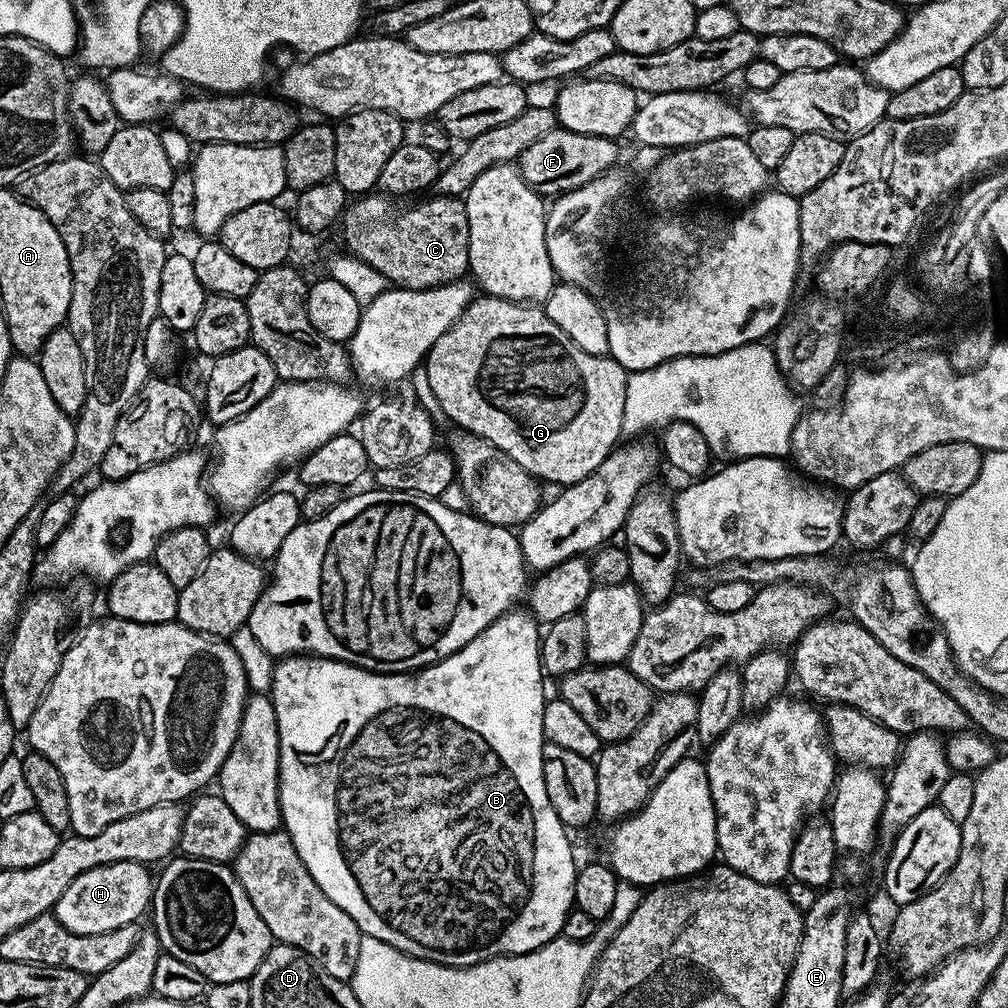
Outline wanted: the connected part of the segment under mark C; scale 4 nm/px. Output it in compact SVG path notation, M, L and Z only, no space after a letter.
M433 195L433 200L424 200L421 204L416 204L413 208L404 208L401 212L396 212L396 208L391 199L379 198L380 200L368 200L372 198L360 198L360 200L351 205L345 211L342 217L342 225L344 224L344 240L348 243L347 251L358 257L362 262L366 262L370 266L374 266L374 270L378 270L378 274L382 274L393 285L402 288L436 288L439 284L451 284L453 280L461 279L468 272L468 219L466 218L466 210L464 209L464 201L460 198L450 196Z

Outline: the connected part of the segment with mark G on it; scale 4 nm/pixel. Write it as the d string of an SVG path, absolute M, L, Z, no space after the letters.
M477 295L458 319L434 342L432 349L428 351L426 357L426 367L429 374L430 387L434 390L434 395L438 398L441 410L445 417L452 419L456 423L457 429L472 432L475 436L480 436L486 442L490 442L498 450L502 450L522 470L526 470L531 476L536 477L541 482L556 484L555 486L567 486L577 484L582 478L589 476L596 467L604 461L608 455L617 447L621 439L621 428L623 426L623 403L626 402L627 380L629 373L624 371L622 365L617 360L608 356L595 356L586 354L586 350L578 350L570 338L558 326L554 326L552 319L544 312L543 307L531 304L515 304L512 300L503 300L493 296Z

